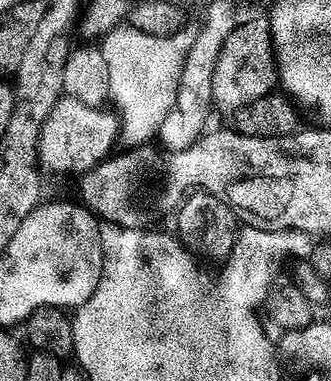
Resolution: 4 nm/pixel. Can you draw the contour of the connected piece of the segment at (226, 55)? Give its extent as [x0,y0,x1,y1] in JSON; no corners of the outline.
[212,17,277,112]

